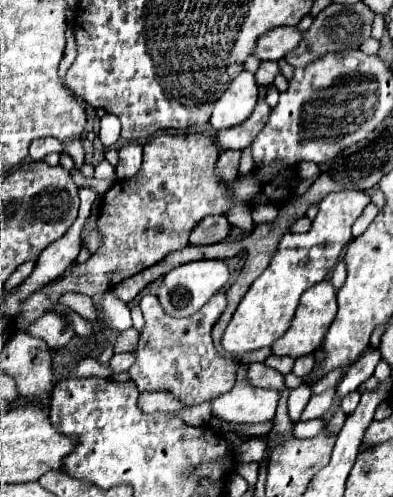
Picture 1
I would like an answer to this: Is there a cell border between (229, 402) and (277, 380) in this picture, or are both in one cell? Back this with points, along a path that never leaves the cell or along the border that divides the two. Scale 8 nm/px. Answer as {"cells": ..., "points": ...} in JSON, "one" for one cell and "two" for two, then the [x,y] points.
{"cells":"two","points":[[249,366],[247,382],[249,384],[252,384],[252,387],[273,389],[279,391],[280,394]]}

